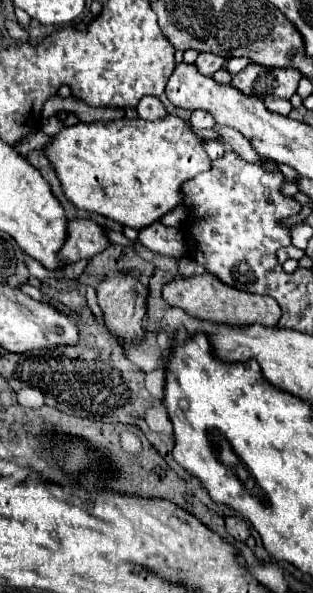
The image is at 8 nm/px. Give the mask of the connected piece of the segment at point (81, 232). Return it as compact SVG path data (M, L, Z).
M76 218L68 222L68 238L60 250L60 256L62 260L68 260L70 264L74 264L82 258L92 258L104 252L108 246L110 246L110 240L104 226L100 226L94 220Z

